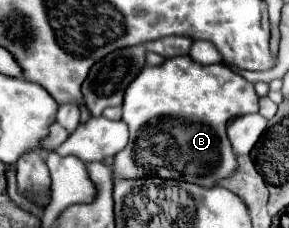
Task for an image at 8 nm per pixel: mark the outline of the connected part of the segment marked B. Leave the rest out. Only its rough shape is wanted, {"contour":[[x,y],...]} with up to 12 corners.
{"contour":[[190,57],[124,91],[114,179],[214,187],[238,169],[226,137],[254,85]]}

